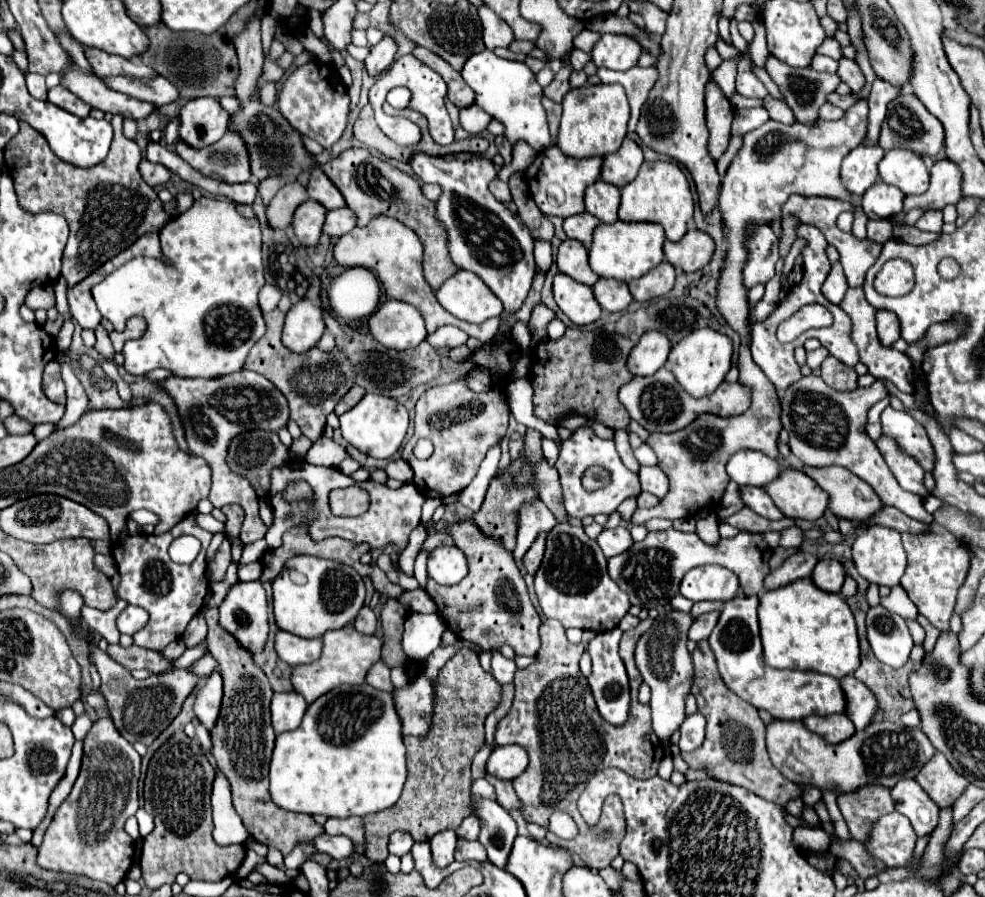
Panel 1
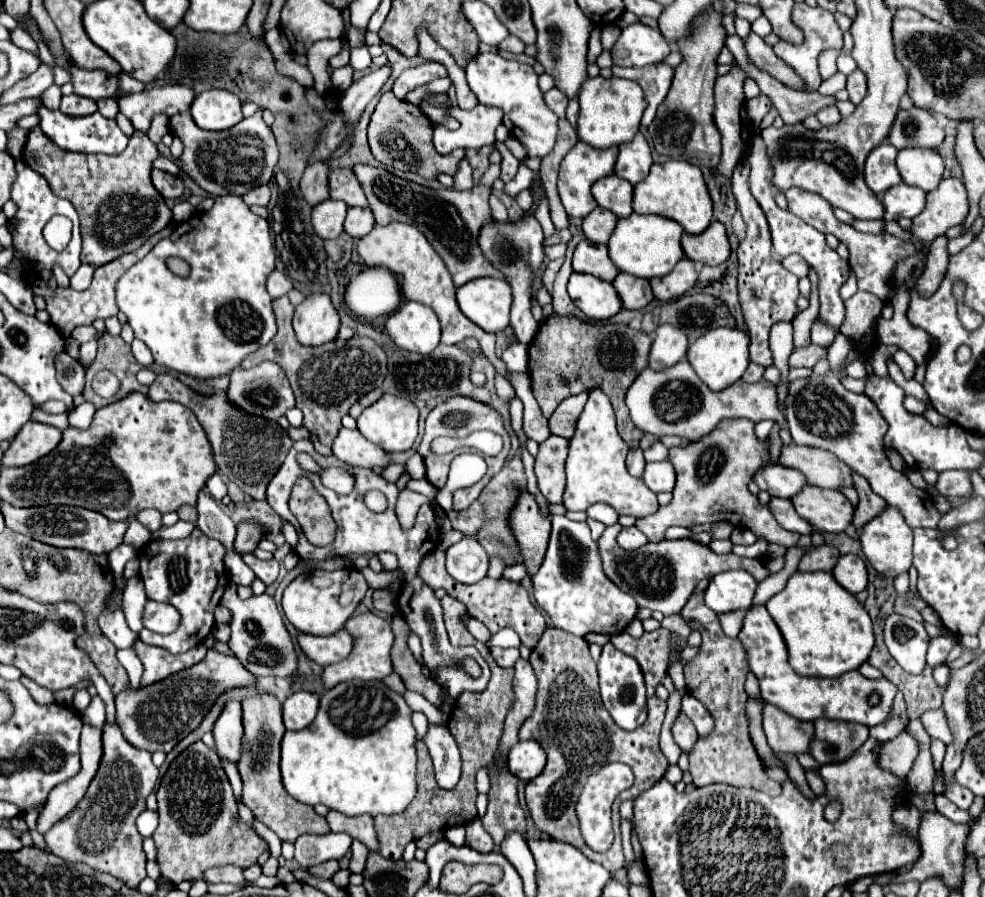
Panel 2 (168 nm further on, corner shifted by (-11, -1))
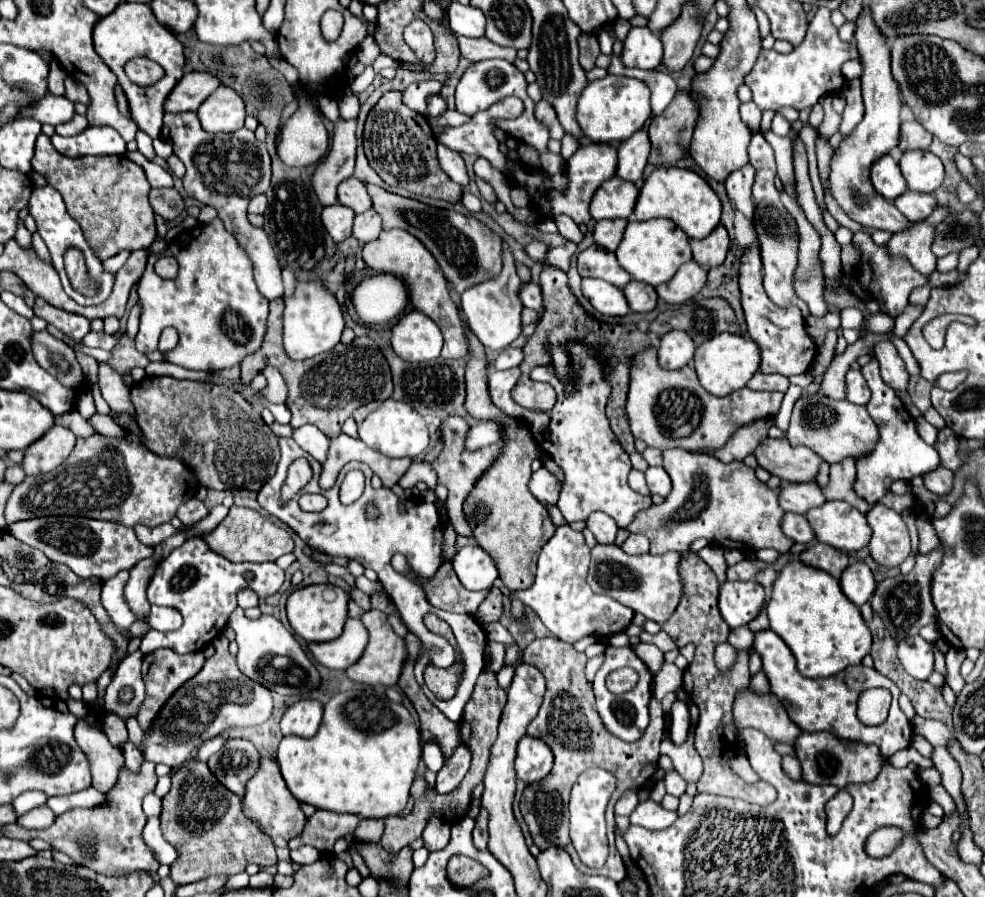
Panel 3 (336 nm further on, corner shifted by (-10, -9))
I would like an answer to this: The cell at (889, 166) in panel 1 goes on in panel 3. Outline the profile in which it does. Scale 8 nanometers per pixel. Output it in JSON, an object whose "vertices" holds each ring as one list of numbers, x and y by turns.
{"vertices":[[928,149,904,151,900,157,900,169,910,191,932,193,944,181,944,165]]}

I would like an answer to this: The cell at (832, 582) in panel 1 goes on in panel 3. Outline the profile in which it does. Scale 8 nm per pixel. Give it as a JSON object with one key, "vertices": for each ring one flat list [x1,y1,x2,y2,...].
{"vertices":[[862,561,846,567,846,571,840,577,840,585,842,585,844,595,858,607,862,607,876,589,874,575,872,575,870,567]]}

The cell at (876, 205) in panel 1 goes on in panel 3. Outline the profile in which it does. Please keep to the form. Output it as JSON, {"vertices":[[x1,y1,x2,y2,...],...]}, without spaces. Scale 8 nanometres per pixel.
{"vertices":[[906,191,904,195,900,195,894,205,900,209,900,213,904,217,908,217,910,221,918,223,924,221,926,217,930,217,930,213,936,209,936,197,932,193,914,193,914,191]]}

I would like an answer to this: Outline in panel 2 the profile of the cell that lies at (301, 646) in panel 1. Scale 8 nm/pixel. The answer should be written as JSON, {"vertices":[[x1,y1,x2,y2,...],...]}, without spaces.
{"vertices":[[341,629,329,637,315,637,315,635,299,633,297,643,303,649,305,657,315,661,321,667,327,667,331,663,345,659,353,647,353,639,351,639,351,635,347,635,345,629]]}

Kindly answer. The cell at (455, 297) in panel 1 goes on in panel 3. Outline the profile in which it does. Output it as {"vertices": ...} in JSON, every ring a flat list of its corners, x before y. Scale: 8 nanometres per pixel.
{"vertices":[[506,243,502,244,502,259,502,273,498,277,486,279,486,283,478,283,478,287,470,287,470,291,462,293,462,313,468,321,468,327,482,341,484,347,494,349,494,351,502,351,512,341,516,341,522,333,520,313,522,313,524,305,518,295,522,281,516,275,514,257]]}

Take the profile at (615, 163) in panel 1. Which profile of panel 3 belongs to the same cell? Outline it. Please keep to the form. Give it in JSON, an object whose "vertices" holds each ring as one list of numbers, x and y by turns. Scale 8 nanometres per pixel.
{"vertices":[[640,129,630,139,622,141,618,145,618,171,616,171,616,175,626,181,632,181,632,183,640,181,648,155,650,155,650,139,648,139,648,133,644,129]]}

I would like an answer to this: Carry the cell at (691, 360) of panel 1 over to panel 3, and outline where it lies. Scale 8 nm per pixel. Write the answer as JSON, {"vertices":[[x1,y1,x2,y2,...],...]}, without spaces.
{"vertices":[[720,333,720,335,702,343,696,349,694,367,696,367,696,373,698,373,698,379,700,379,702,387,708,393,712,393,716,397,726,397,734,391,746,387,746,383,758,371,758,367,760,367,760,349,750,337,734,335,734,333]]}

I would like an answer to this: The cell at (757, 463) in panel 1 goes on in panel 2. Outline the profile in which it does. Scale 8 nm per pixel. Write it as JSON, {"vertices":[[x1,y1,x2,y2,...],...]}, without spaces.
{"vertices":[[779,463,759,469,753,475,753,481,761,491,767,491,771,497,783,497,783,499,789,499,791,495,801,491,801,487,807,483,801,471,783,467]]}

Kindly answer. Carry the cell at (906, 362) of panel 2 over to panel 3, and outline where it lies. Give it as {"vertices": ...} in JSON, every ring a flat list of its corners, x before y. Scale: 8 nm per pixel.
{"vertices":[[880,341,874,345,876,351,876,359,880,361,880,373,882,379,892,387,892,389,900,389,906,391,908,385,908,371,904,361,900,359,896,347,892,345,892,341]]}

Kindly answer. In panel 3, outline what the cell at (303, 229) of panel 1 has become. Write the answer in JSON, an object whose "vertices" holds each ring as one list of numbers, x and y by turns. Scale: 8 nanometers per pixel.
{"vertices":[[340,203,324,207,324,211,322,211,322,223,336,243,340,243,352,235,354,217,356,217,356,213,350,207,344,207]]}

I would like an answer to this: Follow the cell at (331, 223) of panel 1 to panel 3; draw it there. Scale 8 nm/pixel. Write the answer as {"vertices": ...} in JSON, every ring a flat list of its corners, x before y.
{"vertices":[[374,209,356,215,356,219,354,219,354,237,360,243,368,243,368,241,378,239,380,231,382,231,382,219]]}

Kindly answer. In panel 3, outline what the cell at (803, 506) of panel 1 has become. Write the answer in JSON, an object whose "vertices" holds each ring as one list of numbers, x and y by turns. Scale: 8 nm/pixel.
{"vertices":[[826,501,806,517,814,527,816,539,826,545,848,553,868,547,872,529,866,517,846,501]]}

